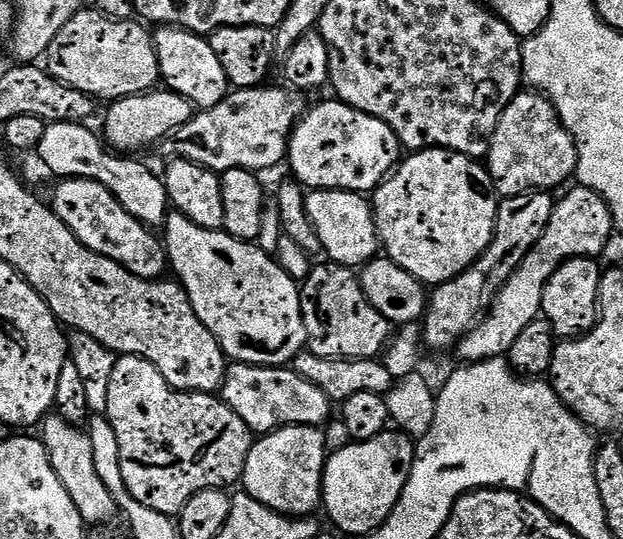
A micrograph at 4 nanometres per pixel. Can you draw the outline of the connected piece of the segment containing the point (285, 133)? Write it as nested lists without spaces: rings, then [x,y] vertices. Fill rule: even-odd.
[[[257,87],[255,89],[232,89],[218,103],[209,109],[199,110],[182,127],[168,134],[159,142],[158,149],[165,153],[165,158],[175,159],[181,157],[187,161],[198,163],[215,173],[222,174],[231,169],[272,169],[279,161],[283,162],[288,156],[288,141],[292,138],[292,131],[297,121],[304,116],[306,104],[305,94],[291,87],[284,89],[268,89]]]

